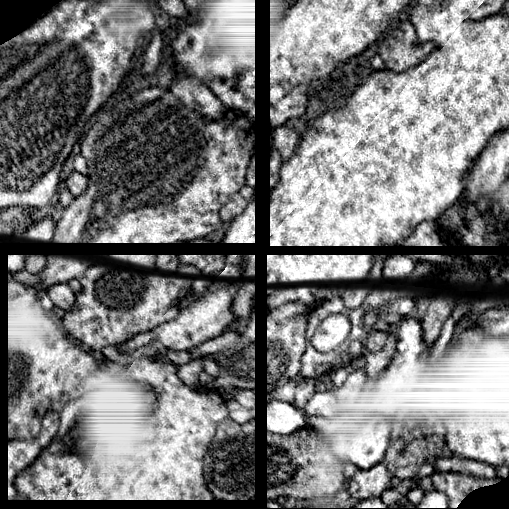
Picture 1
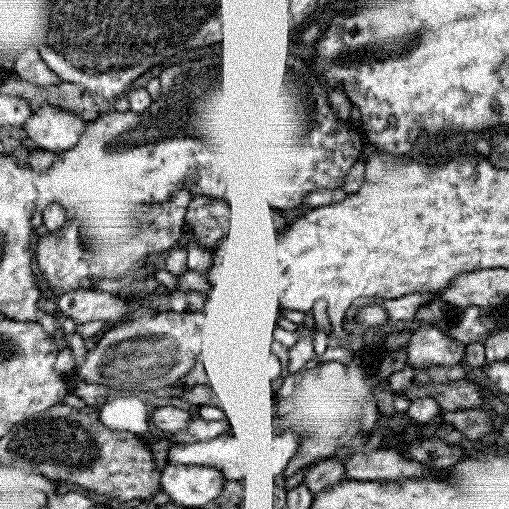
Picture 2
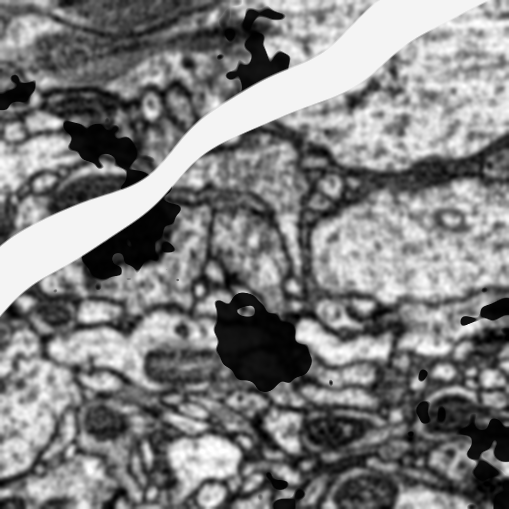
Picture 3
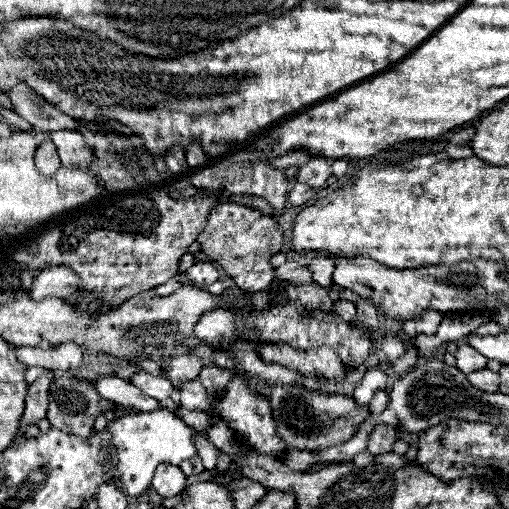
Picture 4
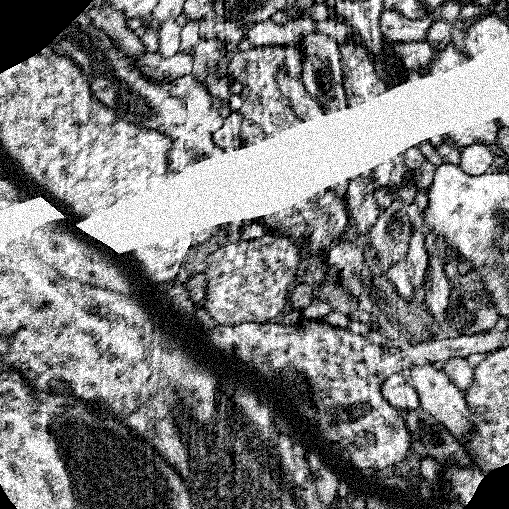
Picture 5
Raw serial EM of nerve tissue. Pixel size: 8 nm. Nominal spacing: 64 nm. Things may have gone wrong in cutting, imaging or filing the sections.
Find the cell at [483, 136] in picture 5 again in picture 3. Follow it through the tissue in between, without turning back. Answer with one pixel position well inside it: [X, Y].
[259, 508]

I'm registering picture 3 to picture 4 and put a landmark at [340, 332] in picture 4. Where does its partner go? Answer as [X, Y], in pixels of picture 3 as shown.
[369, 367]

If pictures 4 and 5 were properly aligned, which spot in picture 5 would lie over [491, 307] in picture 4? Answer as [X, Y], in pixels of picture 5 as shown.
[133, 61]

